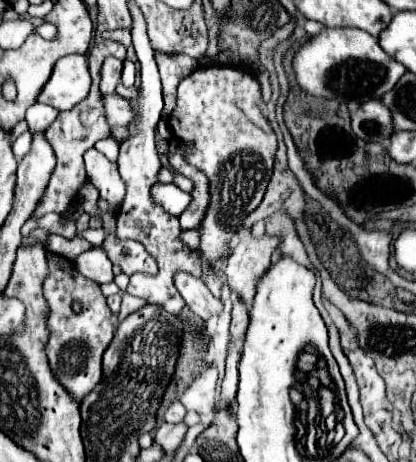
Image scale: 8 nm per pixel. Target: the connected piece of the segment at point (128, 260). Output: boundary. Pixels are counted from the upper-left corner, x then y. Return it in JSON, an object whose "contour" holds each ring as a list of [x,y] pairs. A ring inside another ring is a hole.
{"contour":[[[108,234],[102,242],[102,250],[108,254],[112,264],[118,264],[124,274],[134,272],[150,272],[156,274],[156,262],[146,254],[144,246],[136,240],[120,240],[114,234]]]}

